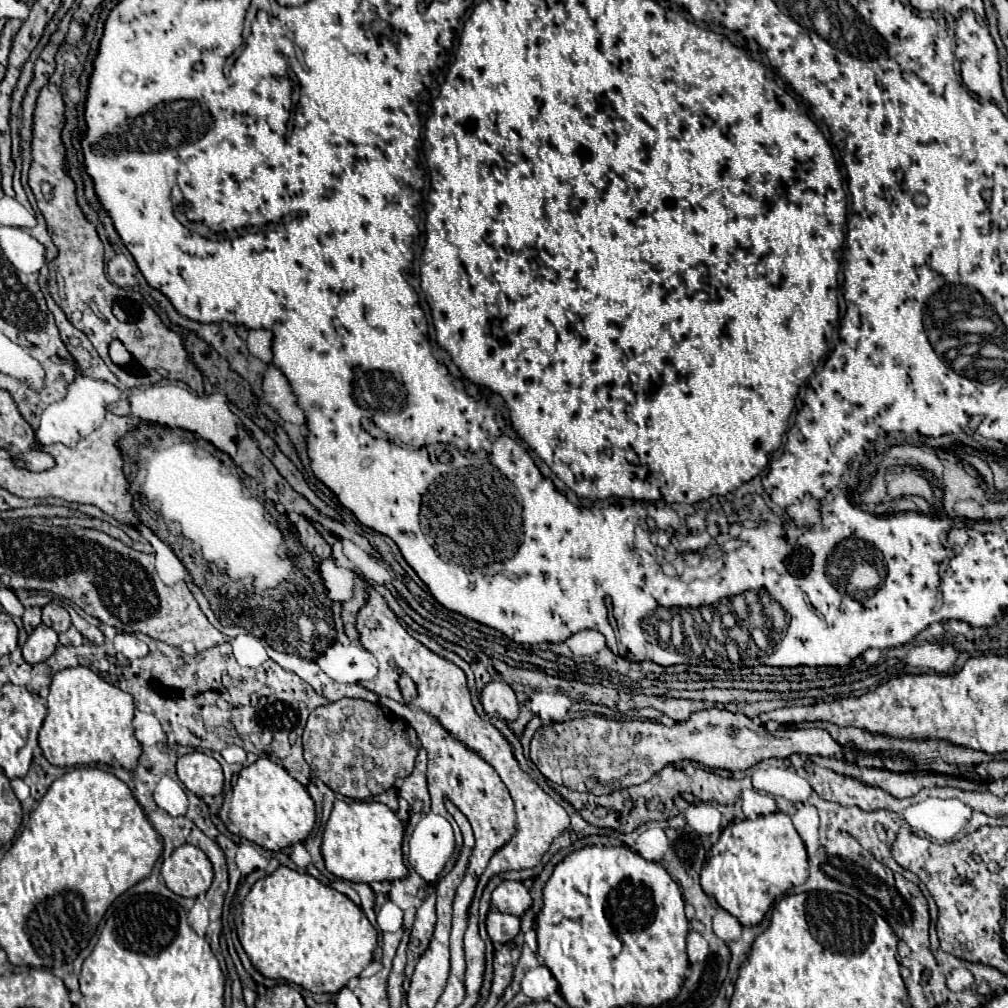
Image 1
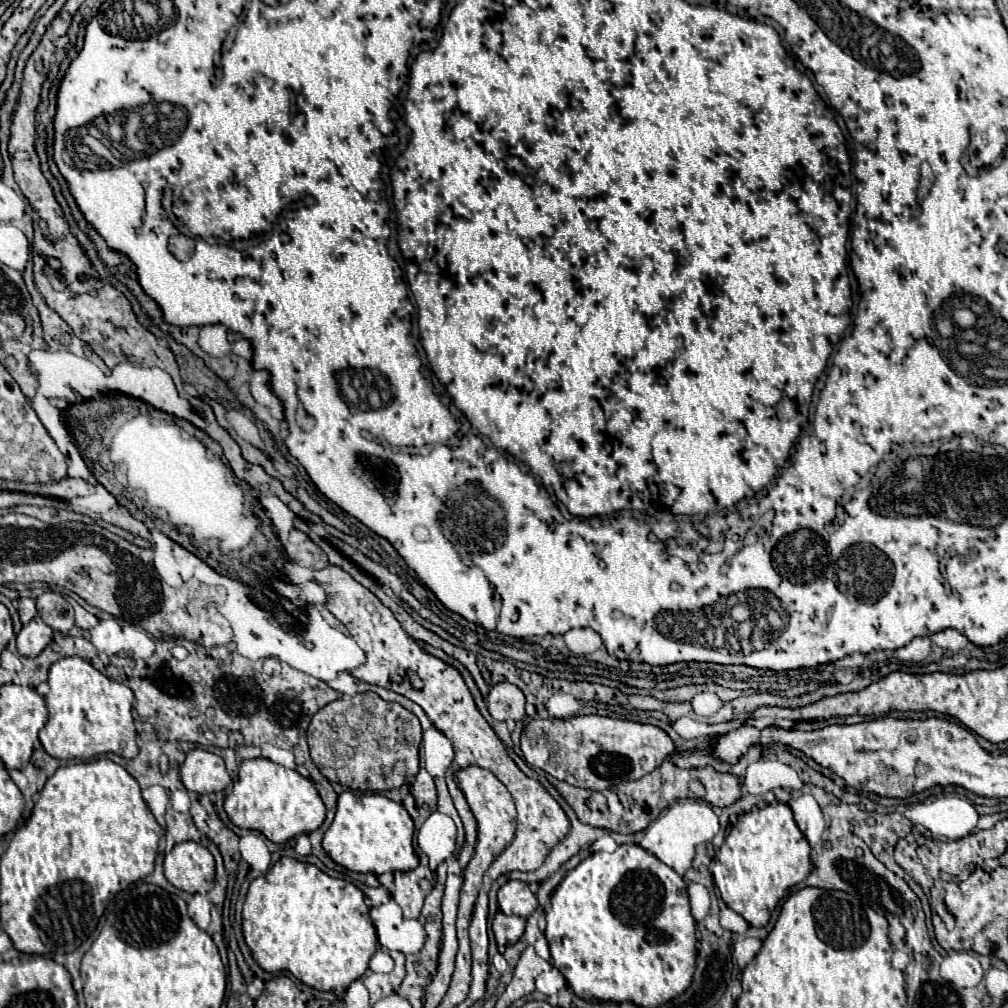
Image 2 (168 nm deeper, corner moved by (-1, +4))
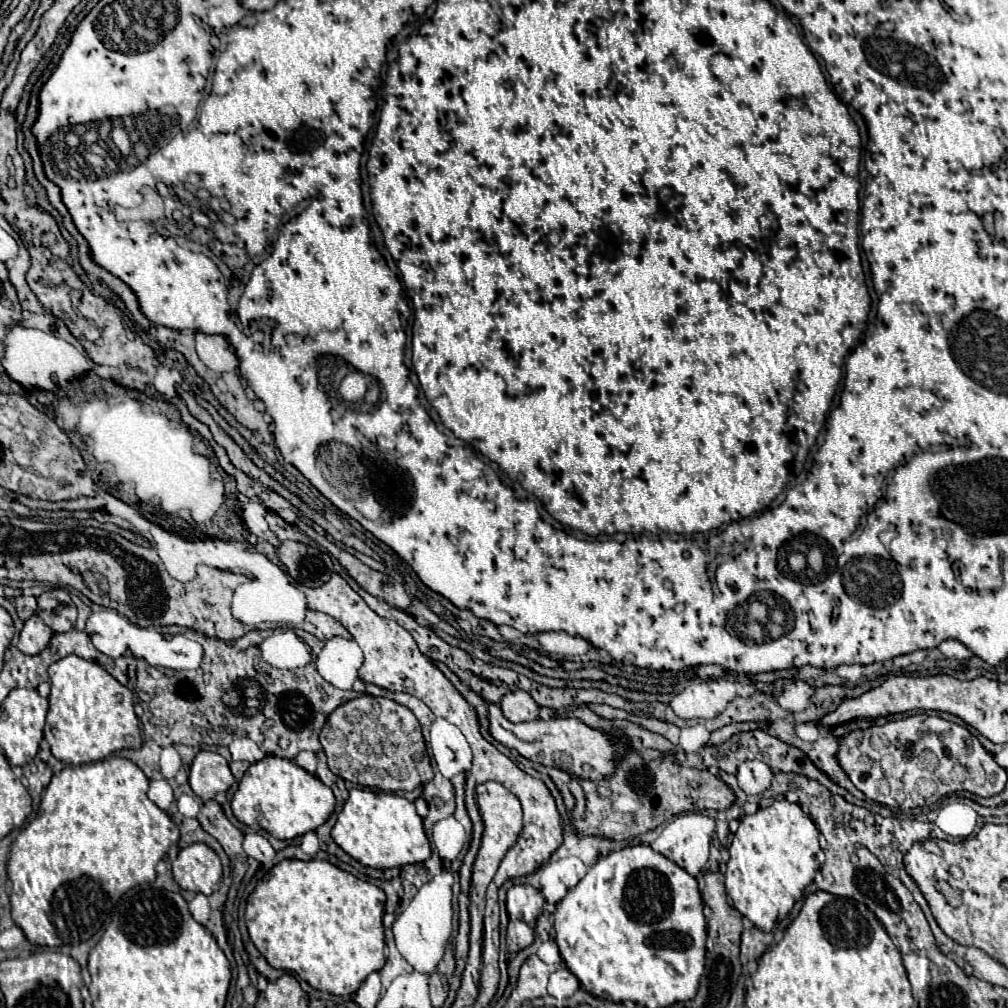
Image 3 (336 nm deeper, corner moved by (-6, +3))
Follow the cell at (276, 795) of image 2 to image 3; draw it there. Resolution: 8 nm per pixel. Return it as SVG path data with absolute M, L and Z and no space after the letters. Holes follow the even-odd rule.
M267 756L247 768L231 800L231 808L235 818L249 828L265 830L277 840L291 840L317 830L323 822L327 822L335 808L335 796L317 776L305 772L291 760Z

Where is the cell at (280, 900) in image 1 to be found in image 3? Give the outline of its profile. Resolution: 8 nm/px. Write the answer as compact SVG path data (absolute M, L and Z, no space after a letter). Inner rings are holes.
M283 860L265 874L265 878L247 898L245 922L253 944L265 956L269 966L293 970L299 978L317 990L349 996L357 992L359 984L371 972L381 970L385 964L385 938L381 922L383 906L383 890L335 868L325 860Z

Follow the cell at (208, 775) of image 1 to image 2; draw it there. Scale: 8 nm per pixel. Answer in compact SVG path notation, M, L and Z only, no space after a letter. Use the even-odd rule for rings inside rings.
M200 747L186 755L186 761L180 767L180 779L188 791L200 795L222 791L230 783L224 759Z

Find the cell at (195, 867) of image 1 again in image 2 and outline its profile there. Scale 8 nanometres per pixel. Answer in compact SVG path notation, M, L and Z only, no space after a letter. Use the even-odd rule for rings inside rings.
M184 841L164 859L166 879L182 891L206 895L214 883L214 857L196 841Z

